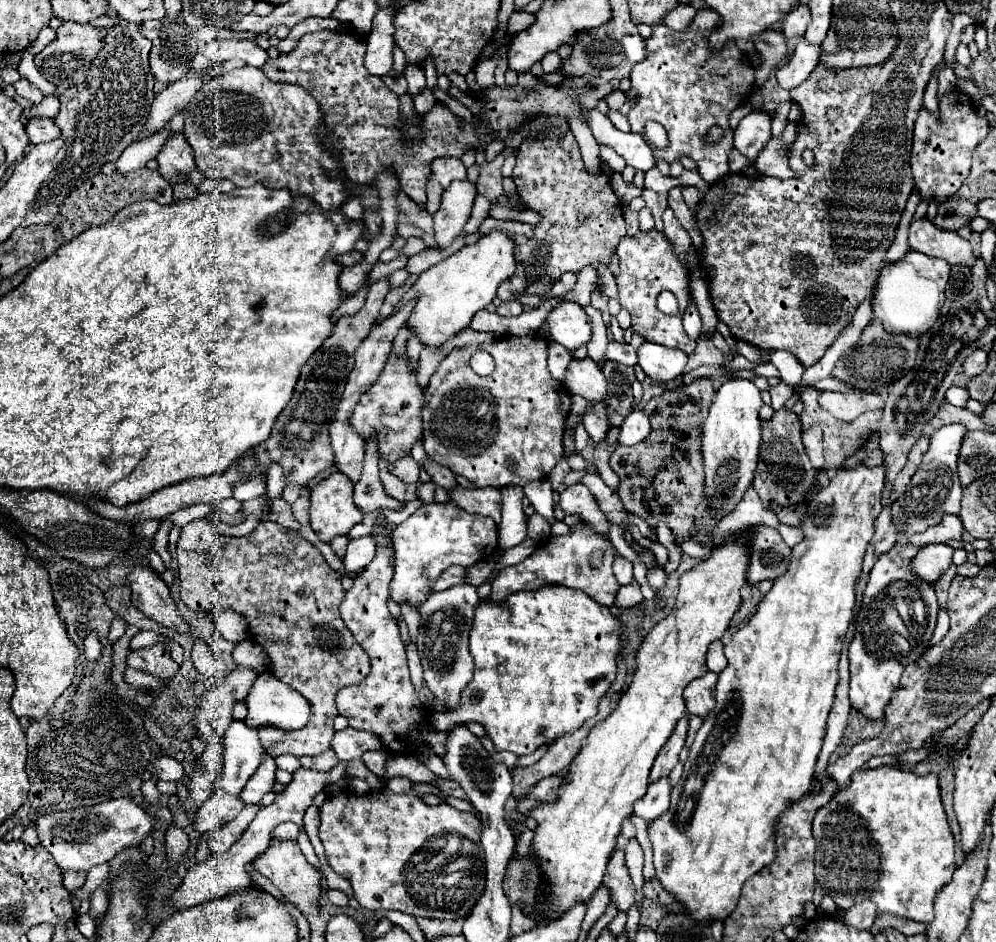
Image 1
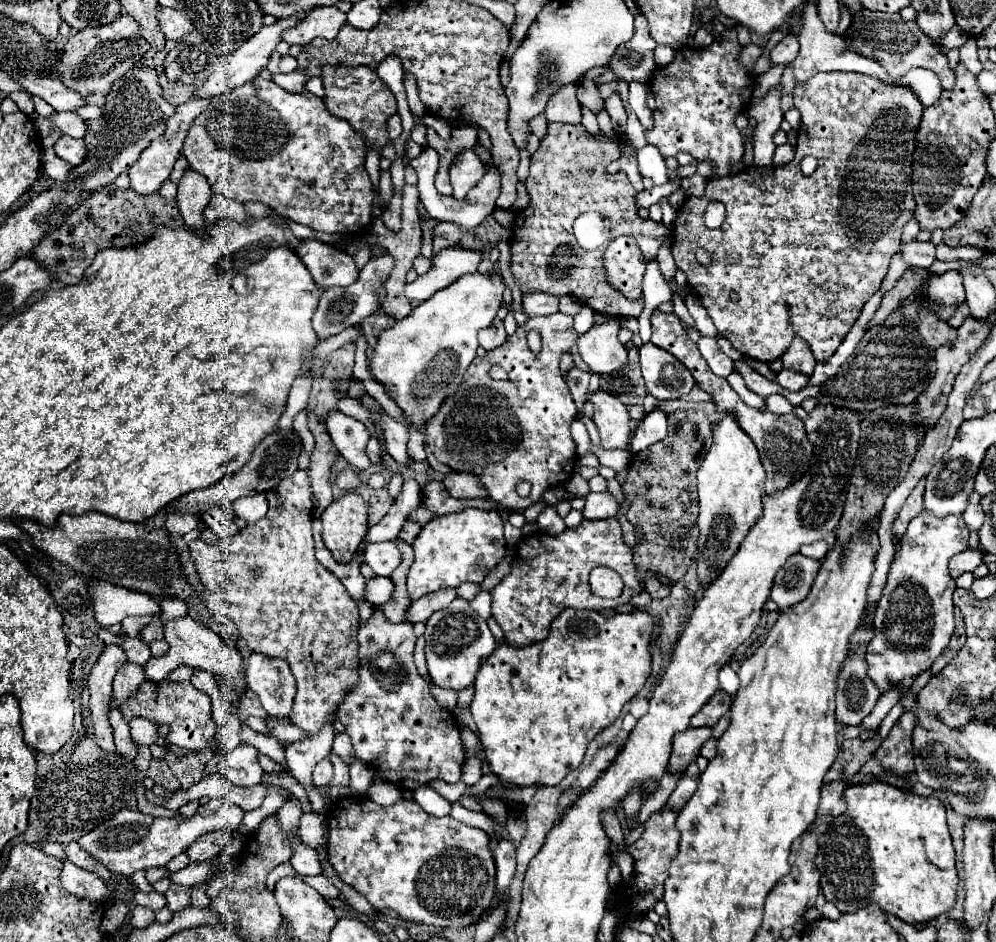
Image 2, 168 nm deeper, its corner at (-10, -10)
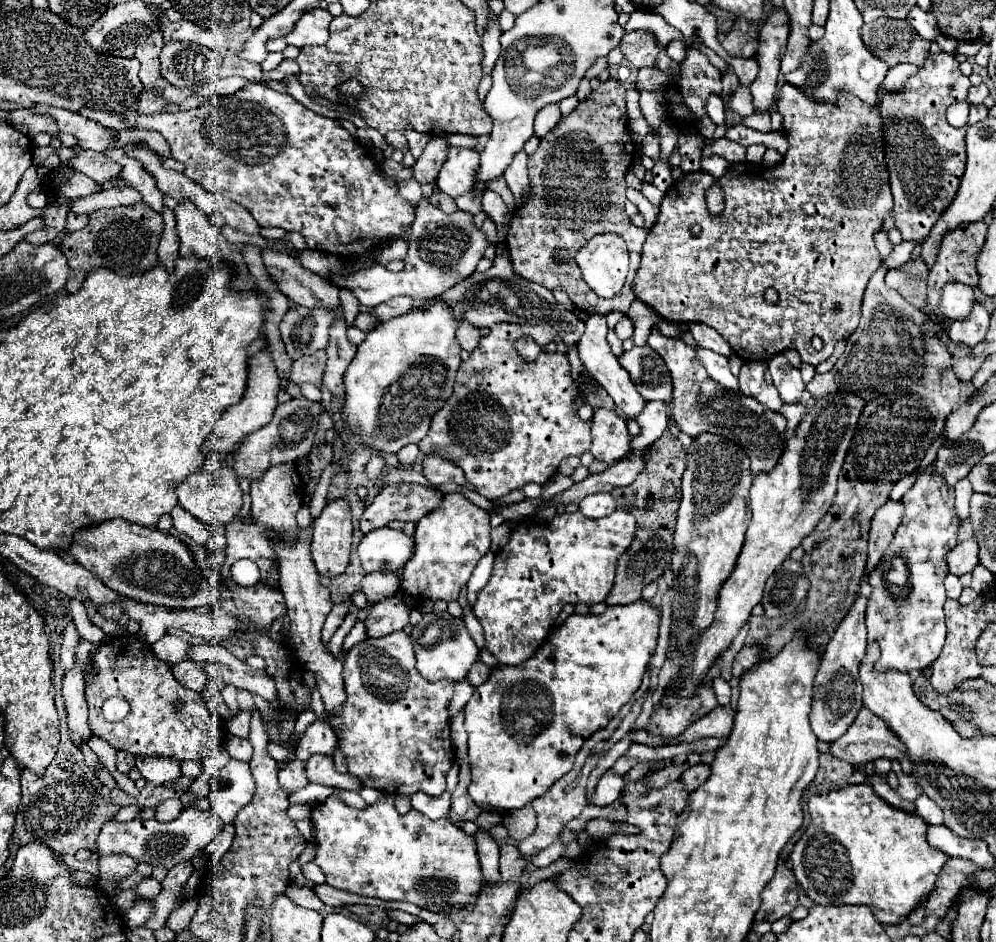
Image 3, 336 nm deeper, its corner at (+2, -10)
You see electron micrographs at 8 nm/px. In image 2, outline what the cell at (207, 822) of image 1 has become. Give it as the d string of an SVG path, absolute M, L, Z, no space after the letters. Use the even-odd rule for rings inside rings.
M215 832L215 834L203 834L203 838L197 838L189 848L187 856L191 862L201 862L201 860L211 860L219 850L225 846L229 834L227 832Z

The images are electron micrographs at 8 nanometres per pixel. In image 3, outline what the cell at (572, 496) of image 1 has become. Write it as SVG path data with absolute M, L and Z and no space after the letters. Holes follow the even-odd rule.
M599 492L599 494L591 494L591 496L583 498L579 504L579 510L589 518L603 518L603 516L609 516L611 512L615 512L617 504L611 494Z

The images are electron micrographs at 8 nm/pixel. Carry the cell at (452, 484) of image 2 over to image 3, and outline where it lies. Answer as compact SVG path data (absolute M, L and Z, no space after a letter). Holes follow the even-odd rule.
M429 454L423 458L423 474L431 484L441 484L441 482L455 482L459 486L465 486L465 474L455 466L453 462L447 462L439 454Z

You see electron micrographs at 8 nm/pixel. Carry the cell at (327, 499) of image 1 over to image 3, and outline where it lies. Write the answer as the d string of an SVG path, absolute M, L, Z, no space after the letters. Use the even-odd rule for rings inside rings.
M345 500L329 502L315 520L311 558L321 576L339 576L345 572L351 554L351 512Z

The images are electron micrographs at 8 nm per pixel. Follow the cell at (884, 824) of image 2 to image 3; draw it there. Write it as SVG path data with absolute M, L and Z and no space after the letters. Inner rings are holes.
M851 784L823 796L811 796L807 808L811 824L793 846L789 860L797 882L817 904L865 904L881 924L899 924L931 894L943 864L949 860L943 852L933 850L927 844L927 822L921 816L889 806L885 800L875 796L869 784Z

